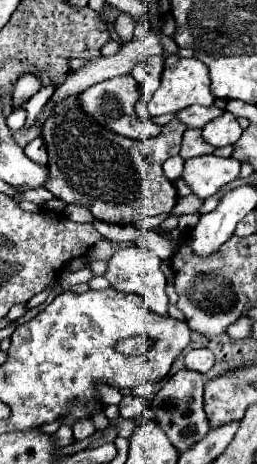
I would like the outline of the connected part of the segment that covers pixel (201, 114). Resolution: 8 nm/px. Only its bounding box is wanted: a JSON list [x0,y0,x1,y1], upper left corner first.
[178,106,224,128]

